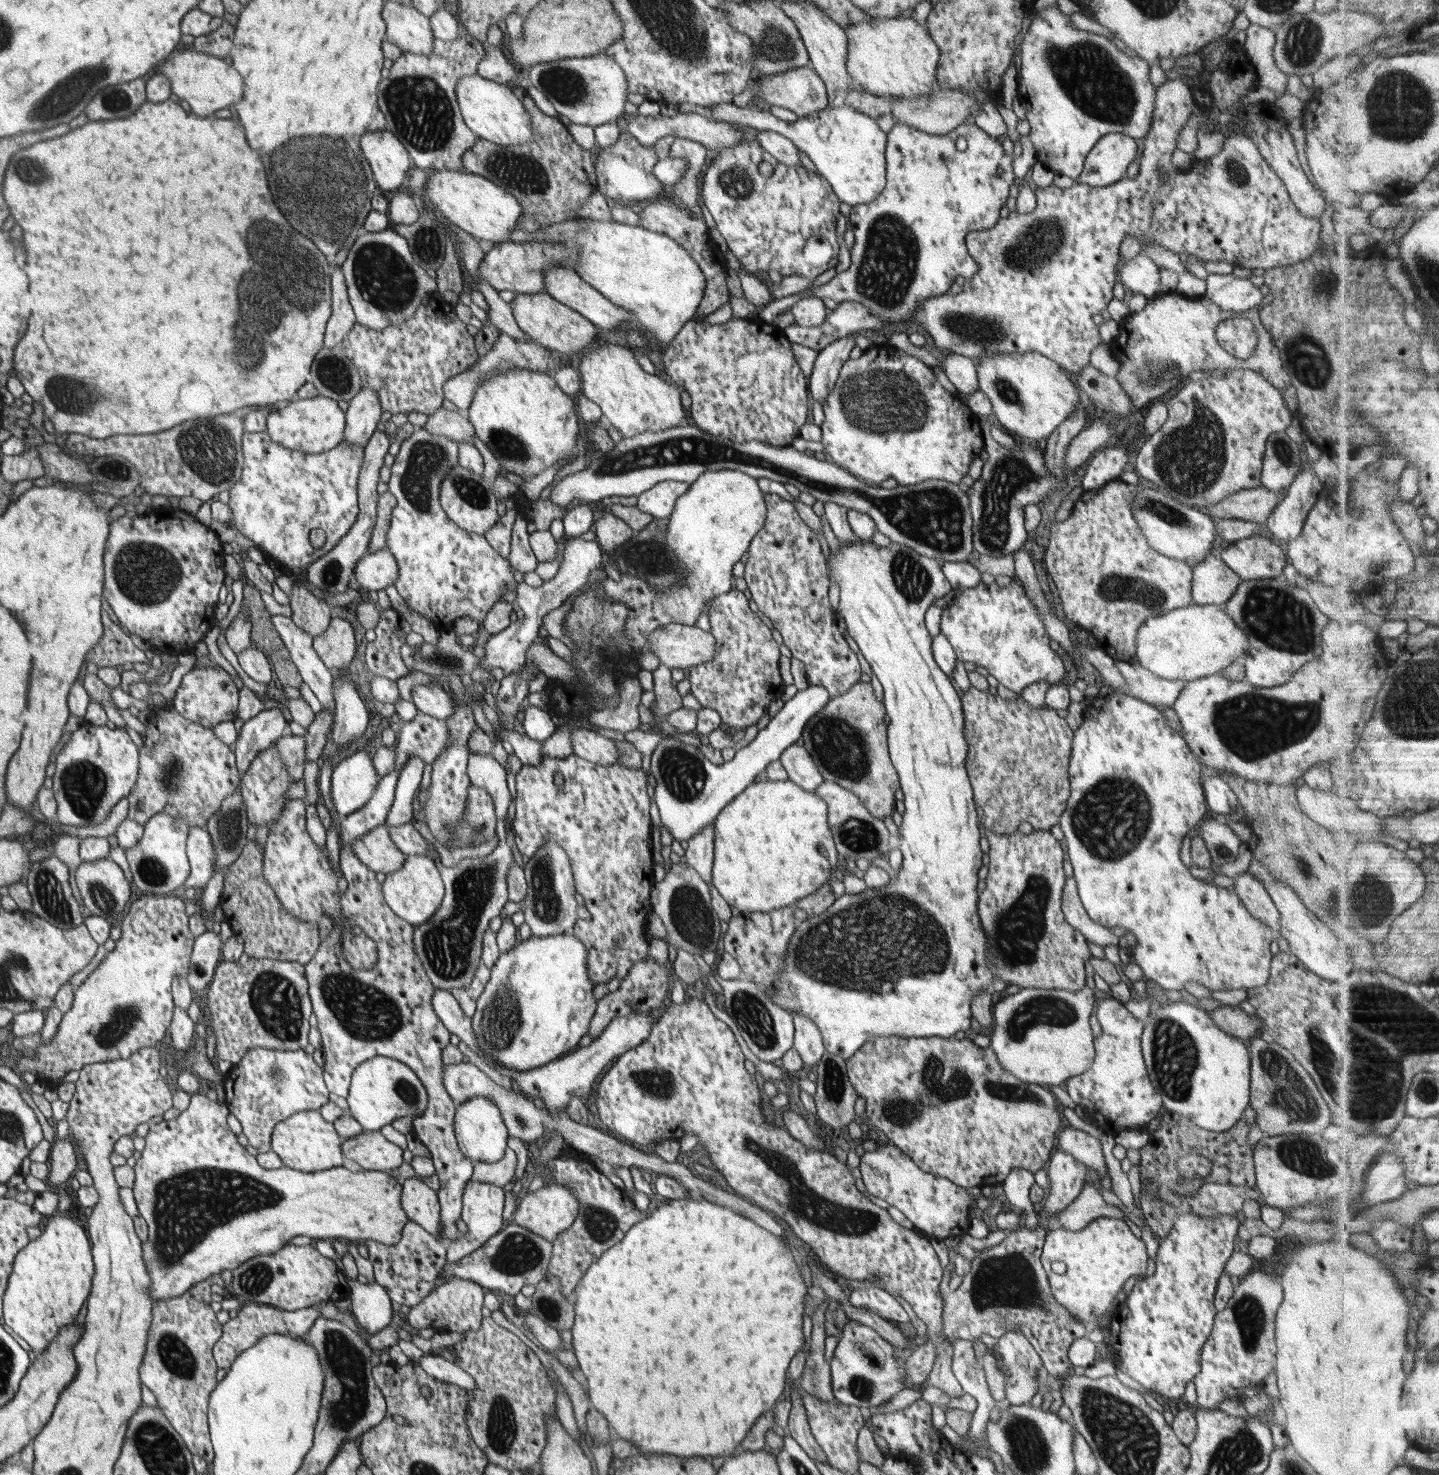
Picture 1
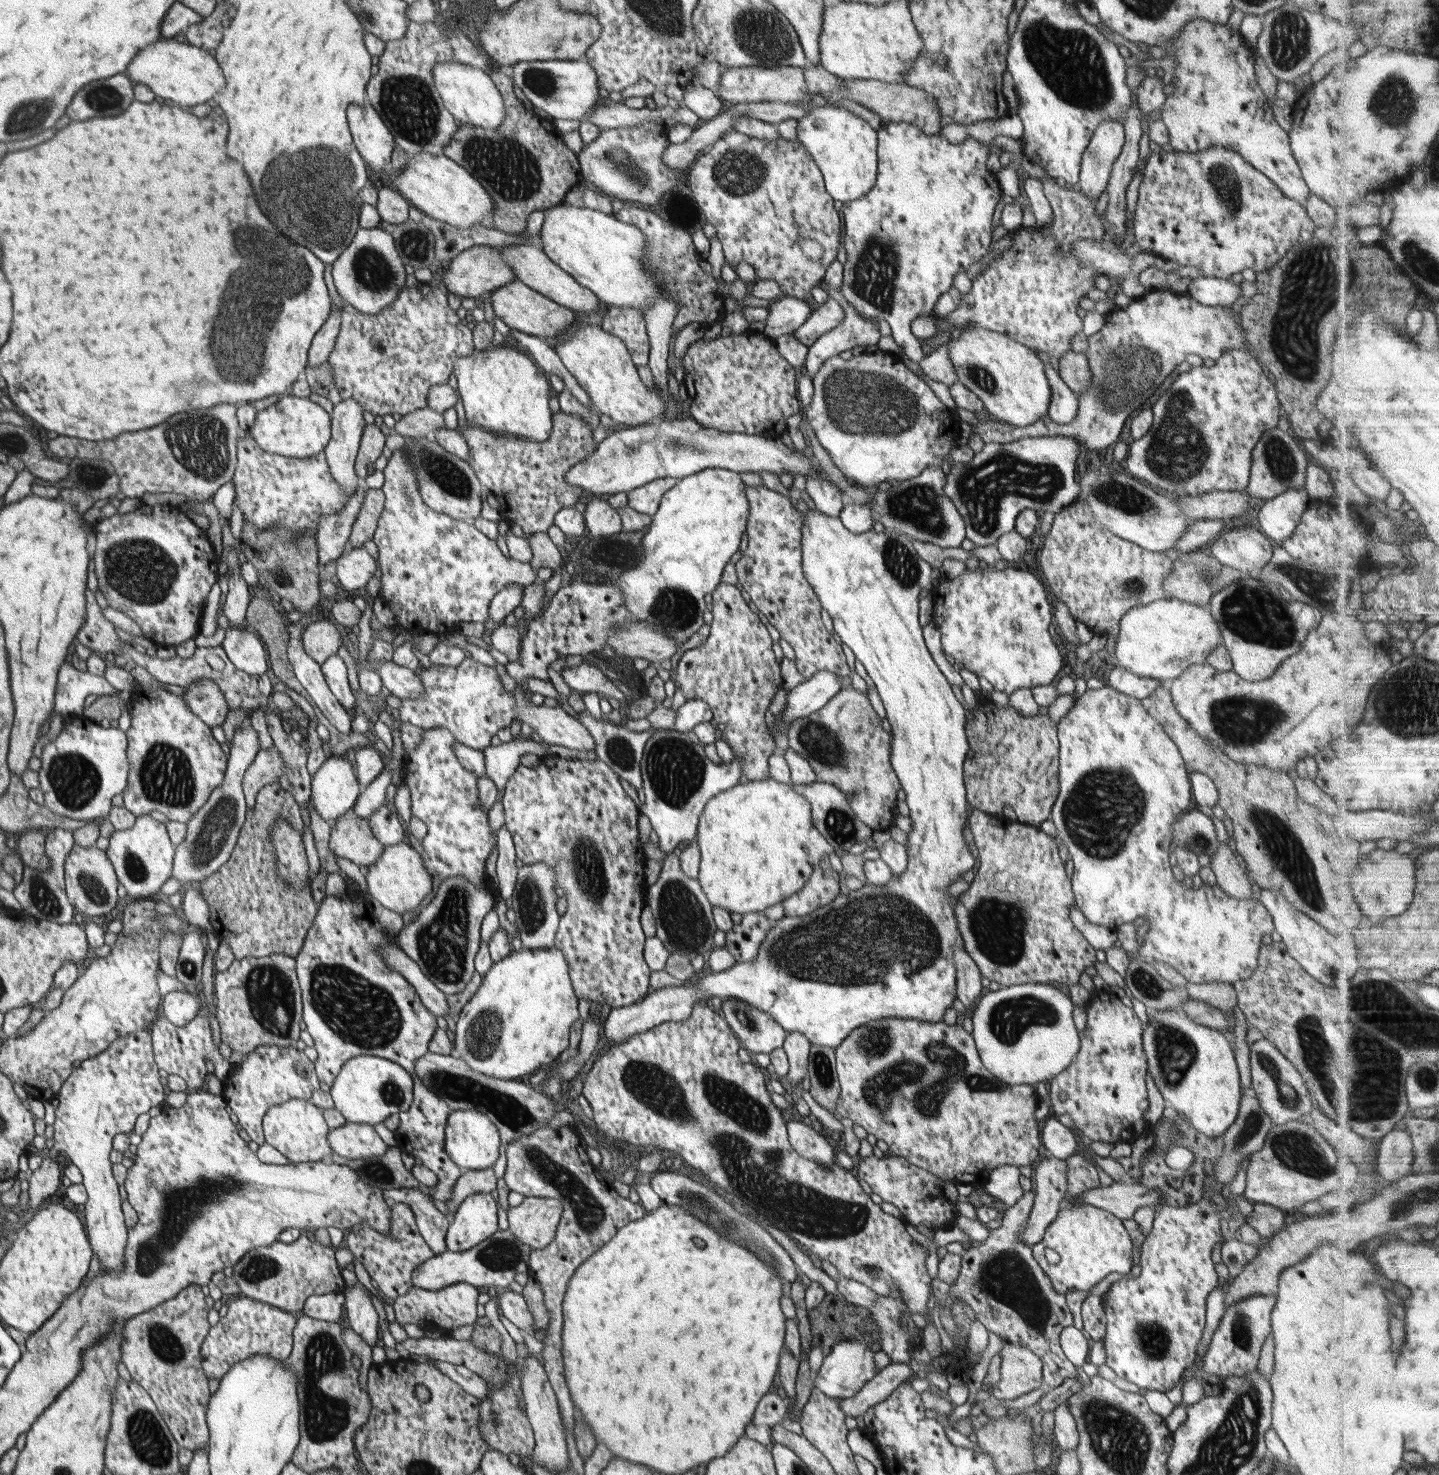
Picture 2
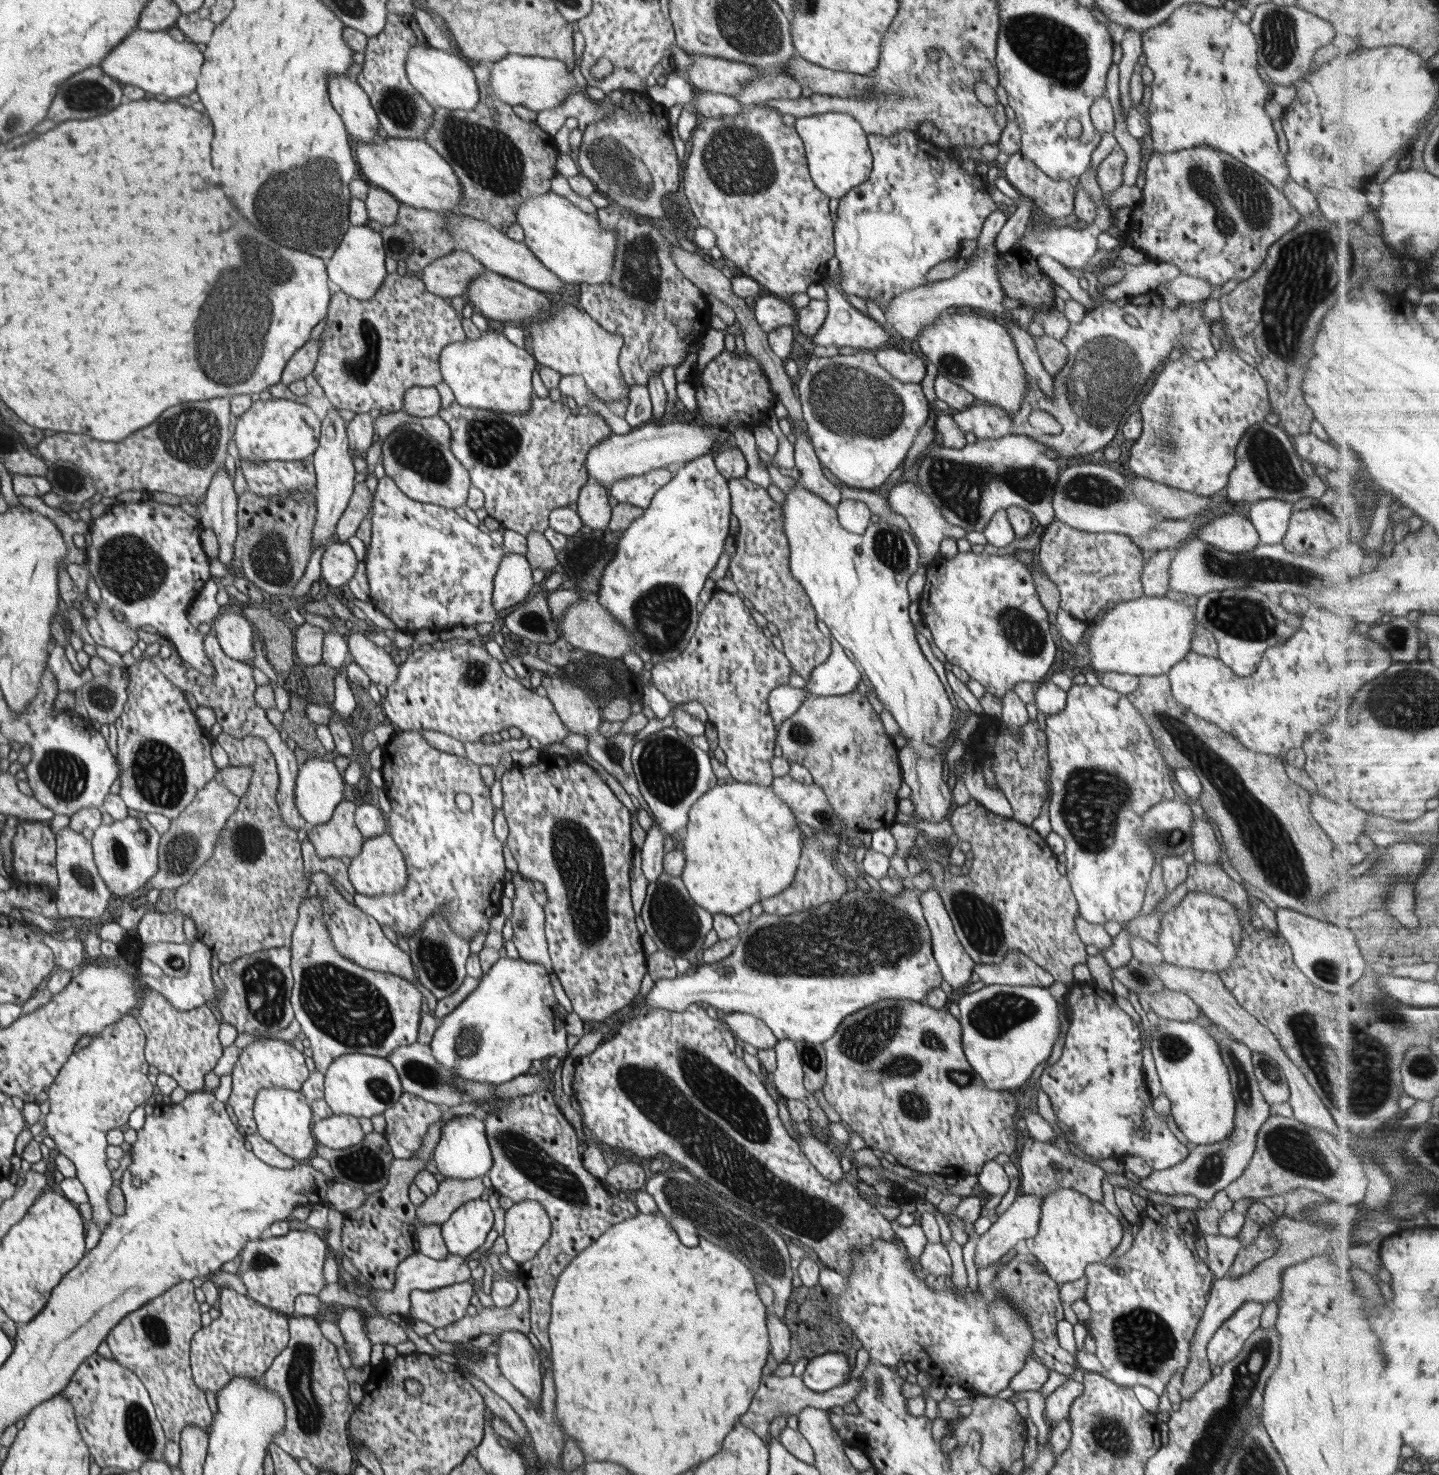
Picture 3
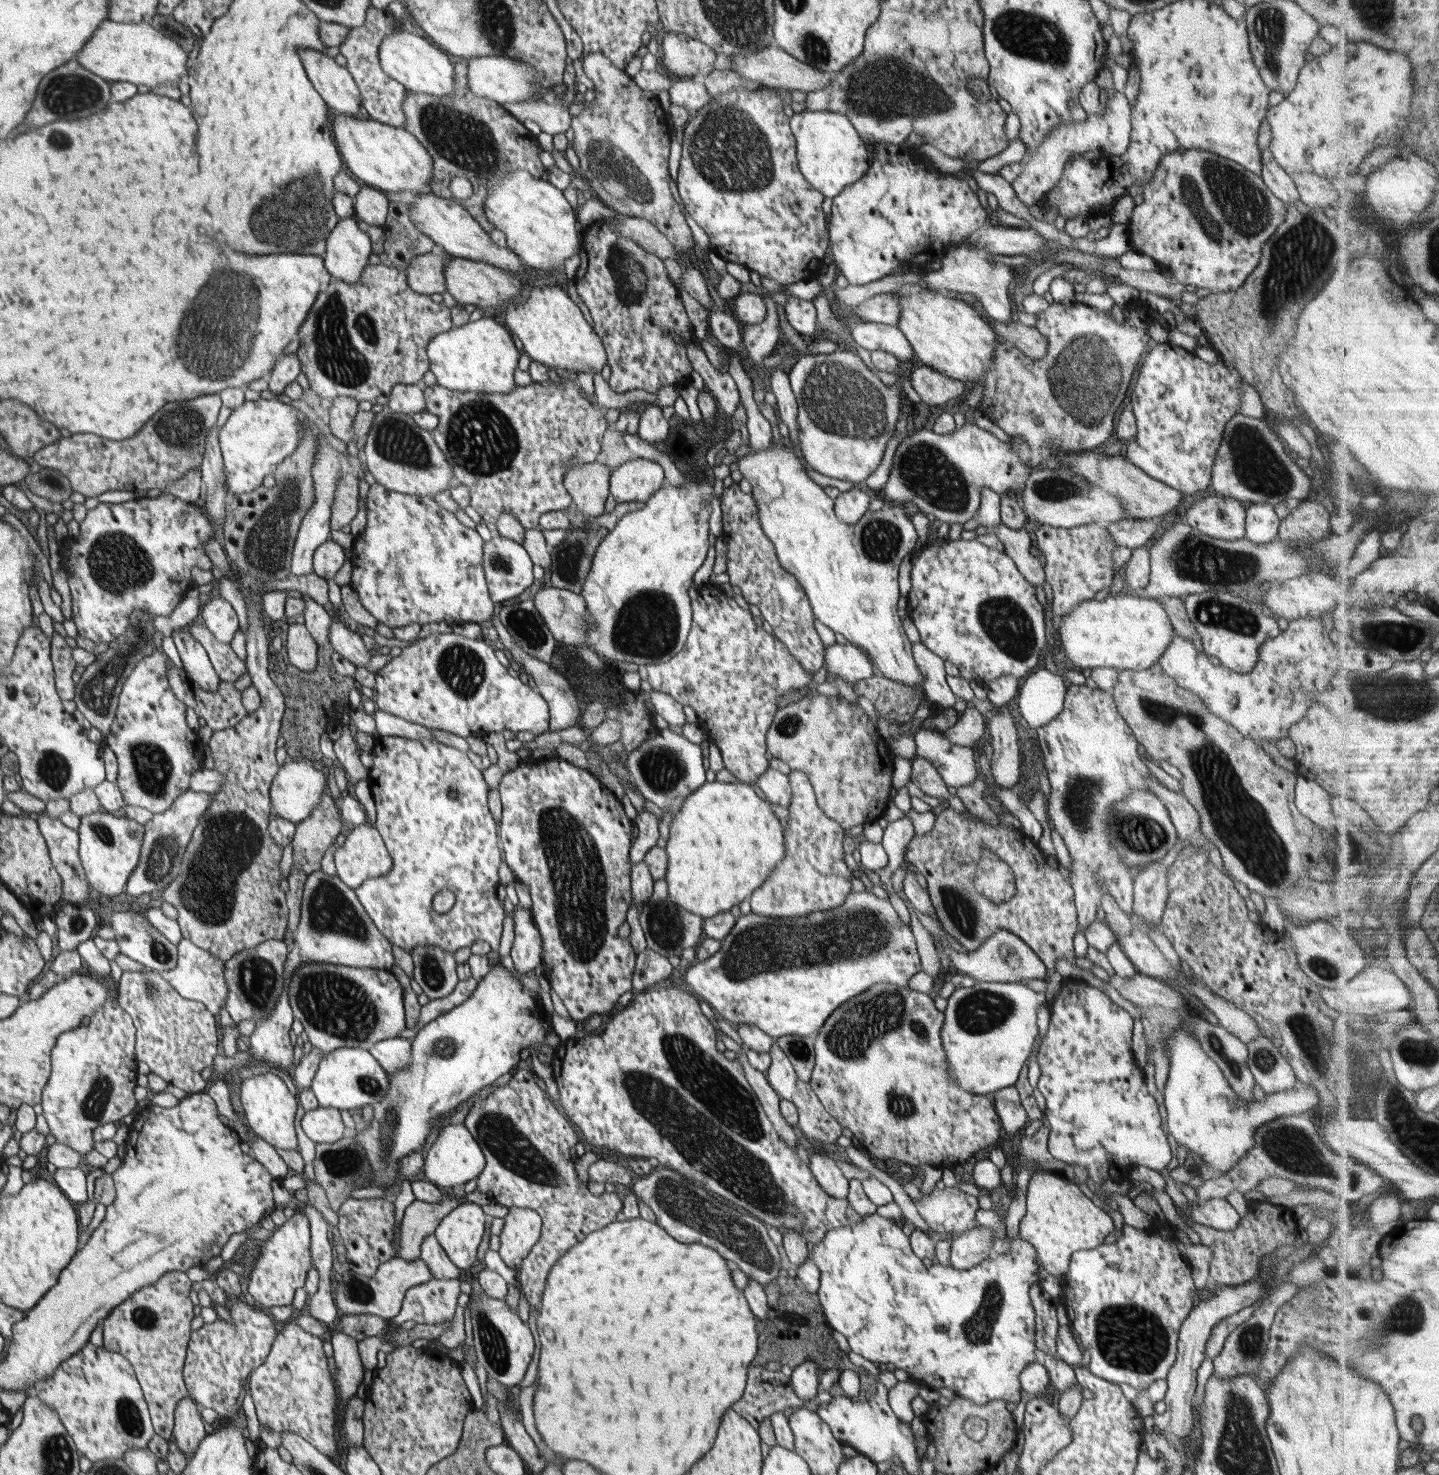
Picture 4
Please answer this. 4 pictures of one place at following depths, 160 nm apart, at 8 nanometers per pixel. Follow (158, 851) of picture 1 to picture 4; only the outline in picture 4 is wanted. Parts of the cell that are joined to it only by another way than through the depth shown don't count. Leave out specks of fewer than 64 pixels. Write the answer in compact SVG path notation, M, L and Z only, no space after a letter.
M105 811L82 817L77 833L81 863L84 864L89 883L100 894L114 896L125 892L129 878L141 860L144 825L130 818L116 818Z

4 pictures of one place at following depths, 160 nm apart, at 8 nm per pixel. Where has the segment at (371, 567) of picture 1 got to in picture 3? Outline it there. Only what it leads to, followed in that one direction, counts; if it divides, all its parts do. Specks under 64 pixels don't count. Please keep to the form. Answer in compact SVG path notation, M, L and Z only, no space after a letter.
M337 541L327 547L320 566L321 580L324 585L345 595L348 582L358 570L358 560L347 542Z

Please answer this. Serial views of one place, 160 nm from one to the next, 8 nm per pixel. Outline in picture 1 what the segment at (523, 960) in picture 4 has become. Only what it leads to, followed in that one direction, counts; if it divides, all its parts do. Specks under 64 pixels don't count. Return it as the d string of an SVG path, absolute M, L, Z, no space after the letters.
M546 842L525 864L524 872L528 890L521 904L524 922L531 928L532 935L545 937L569 932L578 921L578 902L573 866L568 854L562 846L558 846L558 842Z

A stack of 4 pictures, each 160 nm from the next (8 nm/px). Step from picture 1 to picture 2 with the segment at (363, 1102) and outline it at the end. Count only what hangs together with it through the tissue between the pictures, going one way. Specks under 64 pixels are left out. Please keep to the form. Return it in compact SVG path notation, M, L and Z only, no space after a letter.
M358 1056L341 1068L339 1076L331 1088L334 1108L338 1109L347 1122L375 1125L384 1122L391 1114L406 1112L414 1103L414 1077L395 1061L379 1058L378 1056Z

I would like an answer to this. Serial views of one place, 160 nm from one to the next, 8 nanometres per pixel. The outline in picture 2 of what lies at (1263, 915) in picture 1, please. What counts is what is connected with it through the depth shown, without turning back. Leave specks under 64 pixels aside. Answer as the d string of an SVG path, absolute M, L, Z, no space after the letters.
M1220 844L1218 851L1210 856L1209 868L1211 880L1217 884L1228 896L1238 900L1252 899L1252 882L1245 868L1238 864L1238 859L1229 846Z

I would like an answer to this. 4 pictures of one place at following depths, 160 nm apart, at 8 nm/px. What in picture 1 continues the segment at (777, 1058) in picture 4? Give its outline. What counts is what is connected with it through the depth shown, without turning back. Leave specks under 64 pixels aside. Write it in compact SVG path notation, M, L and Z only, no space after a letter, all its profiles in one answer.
M794 1013L795 1037L793 1047L800 1054L803 1064L813 1066L826 1053L822 1033L818 1025L804 1013Z

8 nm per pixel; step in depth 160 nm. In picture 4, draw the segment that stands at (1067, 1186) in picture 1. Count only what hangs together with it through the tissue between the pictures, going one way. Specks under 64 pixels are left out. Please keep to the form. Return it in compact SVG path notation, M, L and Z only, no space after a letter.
M976 1227L958 1235L952 1243L950 1267L968 1270L988 1259L993 1253L994 1238L997 1234L988 1227Z

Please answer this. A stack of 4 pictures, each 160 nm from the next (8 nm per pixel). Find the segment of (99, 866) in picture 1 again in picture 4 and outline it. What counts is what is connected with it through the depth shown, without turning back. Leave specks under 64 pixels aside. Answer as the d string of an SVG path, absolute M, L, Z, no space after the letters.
M47 814L36 816L35 819L46 838L51 860L62 877L62 905L84 905L90 900L90 883L84 864L81 863L77 831Z

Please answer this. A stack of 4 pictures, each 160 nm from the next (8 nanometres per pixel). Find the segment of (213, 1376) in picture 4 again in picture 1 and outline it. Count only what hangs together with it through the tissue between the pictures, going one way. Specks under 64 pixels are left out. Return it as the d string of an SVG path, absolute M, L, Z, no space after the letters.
M250 1302L243 1304L238 1310L236 1318L229 1320L224 1325L224 1332L220 1340L213 1346L213 1357L215 1358L218 1368L224 1368L226 1371L231 1367L235 1358L244 1352L247 1348L254 1346L263 1336L267 1334L284 1334L290 1333L293 1337L302 1337L310 1331L314 1321L320 1317L318 1305L304 1308L298 1311L284 1311L278 1307Z

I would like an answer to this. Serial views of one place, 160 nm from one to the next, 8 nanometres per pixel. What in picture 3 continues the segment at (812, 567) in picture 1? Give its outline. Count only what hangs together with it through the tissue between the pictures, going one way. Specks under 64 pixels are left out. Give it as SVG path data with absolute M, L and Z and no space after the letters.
M746 477L728 480L733 516L738 518L740 535L736 554L730 560L732 582L752 602L754 608L778 628L784 654L806 681L811 672L830 656L832 637L826 637L816 625L817 614L804 587L790 572L790 547L784 530L784 511L767 489Z

